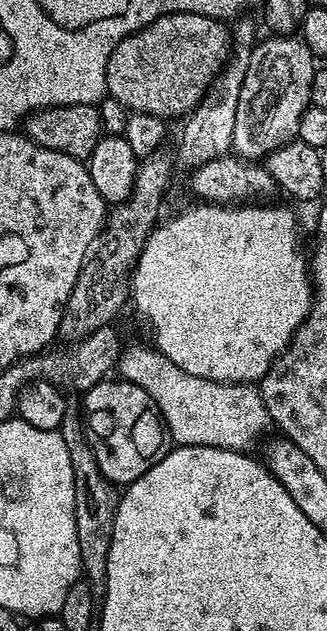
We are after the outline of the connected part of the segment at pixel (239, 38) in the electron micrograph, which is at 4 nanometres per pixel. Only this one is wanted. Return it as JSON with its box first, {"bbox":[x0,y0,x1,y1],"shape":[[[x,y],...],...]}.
{"bbox":[174,16,258,168],"shape":[[[240,16],[231,23],[232,49],[225,62],[220,77],[216,79],[203,102],[183,119],[184,131],[180,134],[180,147],[174,150],[175,157],[187,168],[195,168],[206,164],[206,160],[225,157],[232,150],[234,136],[234,112],[238,108],[238,92],[242,88],[242,80],[246,80],[246,68],[250,64],[252,47],[258,41],[256,26],[250,19]]]}

